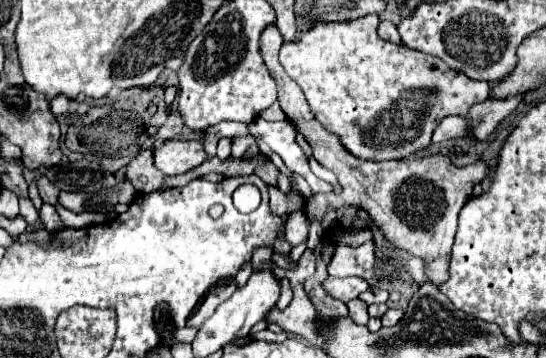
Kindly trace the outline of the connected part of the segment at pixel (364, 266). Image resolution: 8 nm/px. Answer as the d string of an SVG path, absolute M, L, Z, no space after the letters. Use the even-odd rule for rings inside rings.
M372 242L358 248L336 244L336 252L328 264L328 274L332 276L360 276L370 284L376 282L382 272L384 270L376 260L376 246Z

